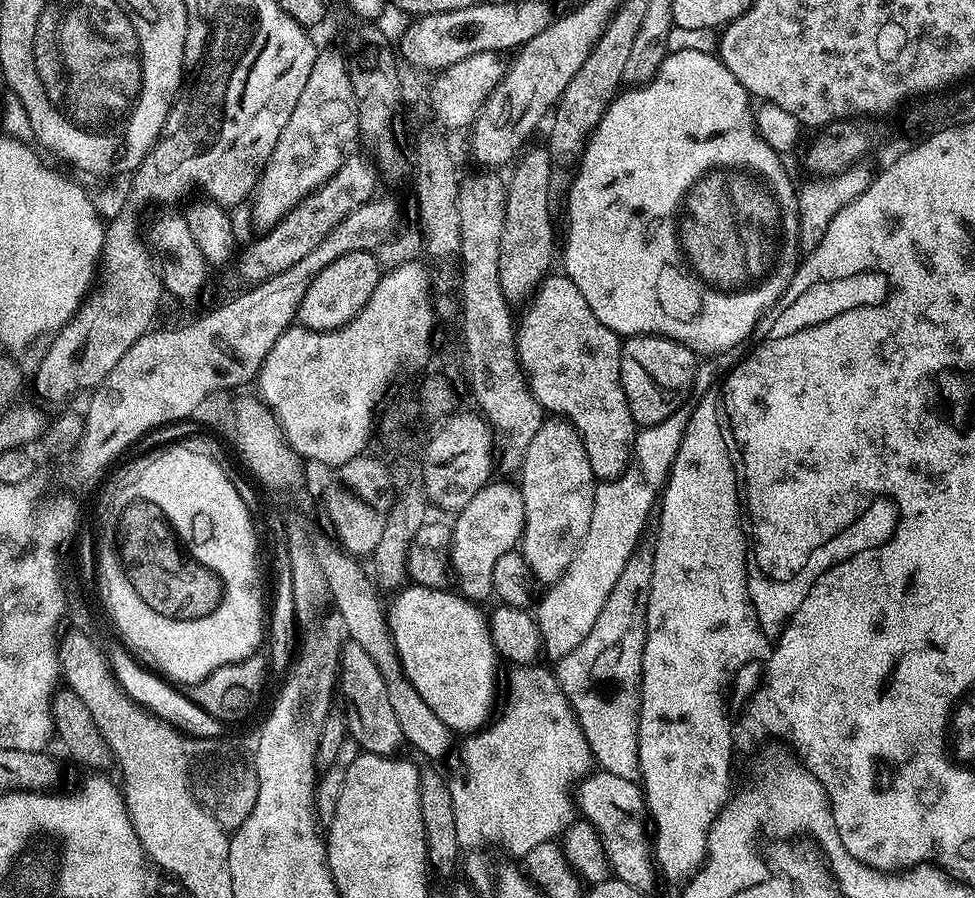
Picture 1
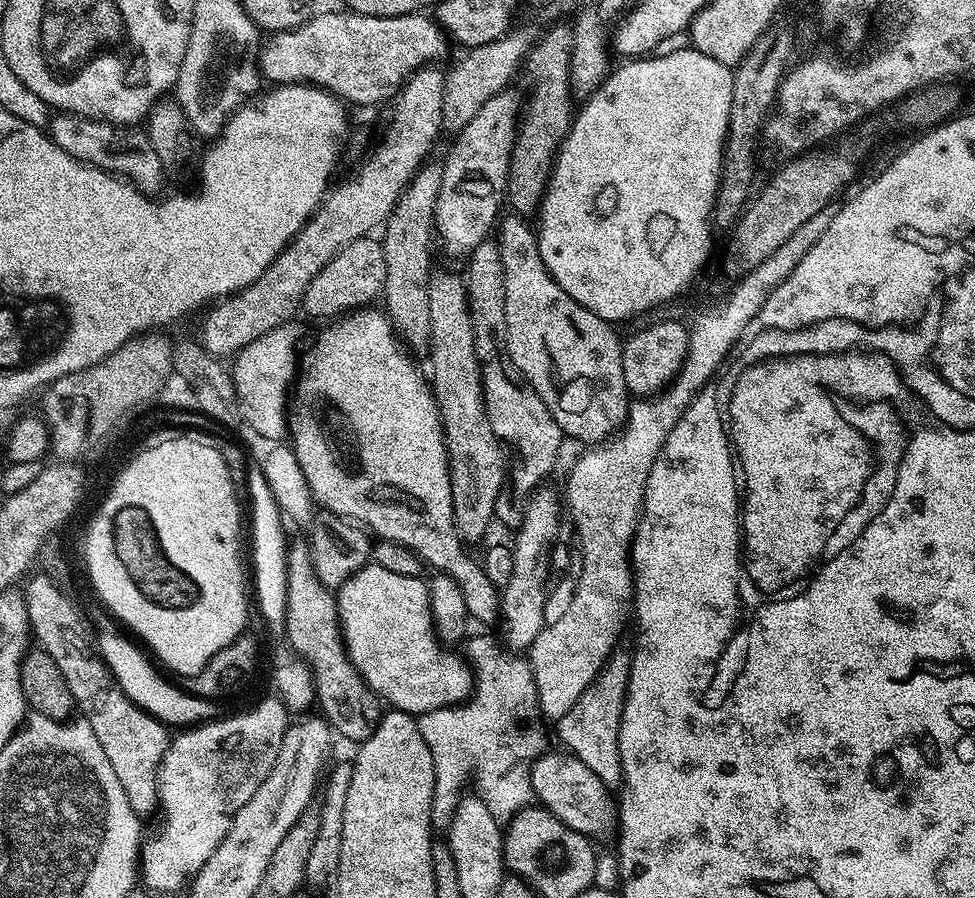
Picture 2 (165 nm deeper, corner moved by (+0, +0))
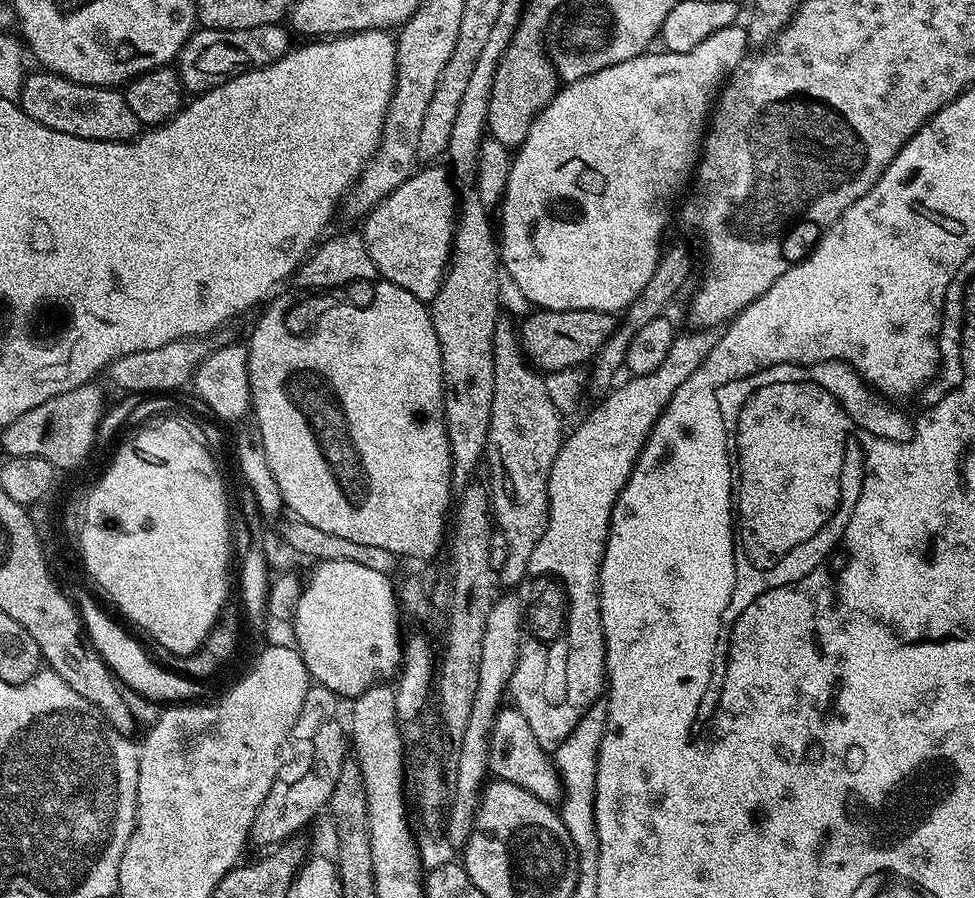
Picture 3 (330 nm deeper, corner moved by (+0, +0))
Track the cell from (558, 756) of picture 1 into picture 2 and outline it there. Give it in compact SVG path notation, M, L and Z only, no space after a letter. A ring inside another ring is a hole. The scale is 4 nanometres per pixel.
M471 636L467 637L466 645L468 644L467 659L474 673L474 687L467 701L421 712L416 721L418 730L422 734L422 742L426 742L426 750L430 750L430 758L434 762L432 822L436 826L447 825L462 793L467 789L464 787L467 786L471 776L472 784L476 787L473 788L475 795L486 804L486 810L490 810L490 814L494 814L496 820L501 822L511 820L516 813L533 803L530 782L532 764L550 748L531 663L520 654L503 656L500 653L501 645L498 640L496 645L496 640L492 636Z

